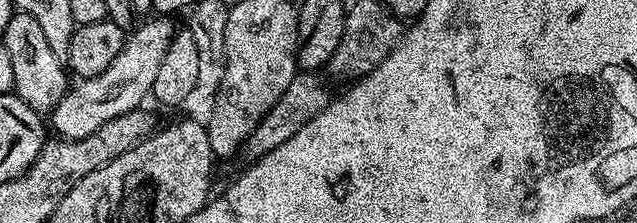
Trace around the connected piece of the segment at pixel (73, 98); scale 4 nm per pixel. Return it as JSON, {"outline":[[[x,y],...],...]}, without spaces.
{"outline":[[[157,16],[153,19],[141,26],[139,24],[126,37],[123,50],[103,73],[95,78],[80,79],[70,87],[49,116],[58,137],[67,140],[85,138],[111,119],[136,111],[142,105],[140,103],[148,99],[159,74],[159,65],[175,35],[170,17]]]}

